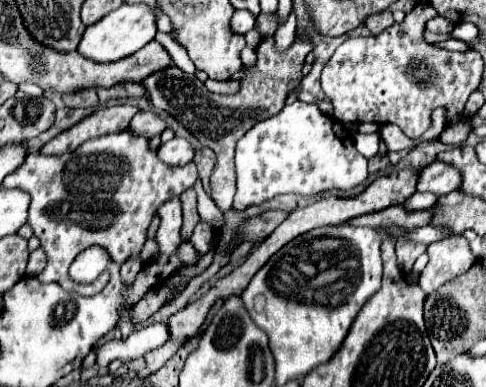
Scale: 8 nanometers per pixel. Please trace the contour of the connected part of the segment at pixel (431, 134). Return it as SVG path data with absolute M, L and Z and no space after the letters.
M435 109L433 111L433 125L419 141L435 141L445 129L447 129L447 109Z

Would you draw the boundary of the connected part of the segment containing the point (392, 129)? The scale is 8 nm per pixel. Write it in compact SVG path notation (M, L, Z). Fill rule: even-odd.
M389 123L381 127L381 139L387 147L387 151L401 151L401 149L413 149L417 145L417 139L409 139L405 137L405 133L401 133L401 129L397 129L397 125Z

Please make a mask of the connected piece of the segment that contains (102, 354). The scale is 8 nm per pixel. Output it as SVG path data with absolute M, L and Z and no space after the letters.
M151 323L147 327L135 329L127 337L121 339L111 339L105 345L97 347L97 365L107 367L113 359L121 359L123 363L143 357L145 353L161 347L169 339L165 323Z

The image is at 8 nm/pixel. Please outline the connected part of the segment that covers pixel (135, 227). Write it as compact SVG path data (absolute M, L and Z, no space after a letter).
M121 131L85 141L75 151L63 155L31 153L13 175L9 173L9 177L5 177L1 187L23 189L31 195L27 223L47 253L47 267L39 275L39 281L59 283L65 291L95 295L107 285L109 275L101 275L91 285L73 283L67 275L73 257L89 245L105 247L117 265L125 263L129 257L139 257L157 209L171 197L189 189L195 179L195 163L169 167L149 151L149 141L145 137Z

